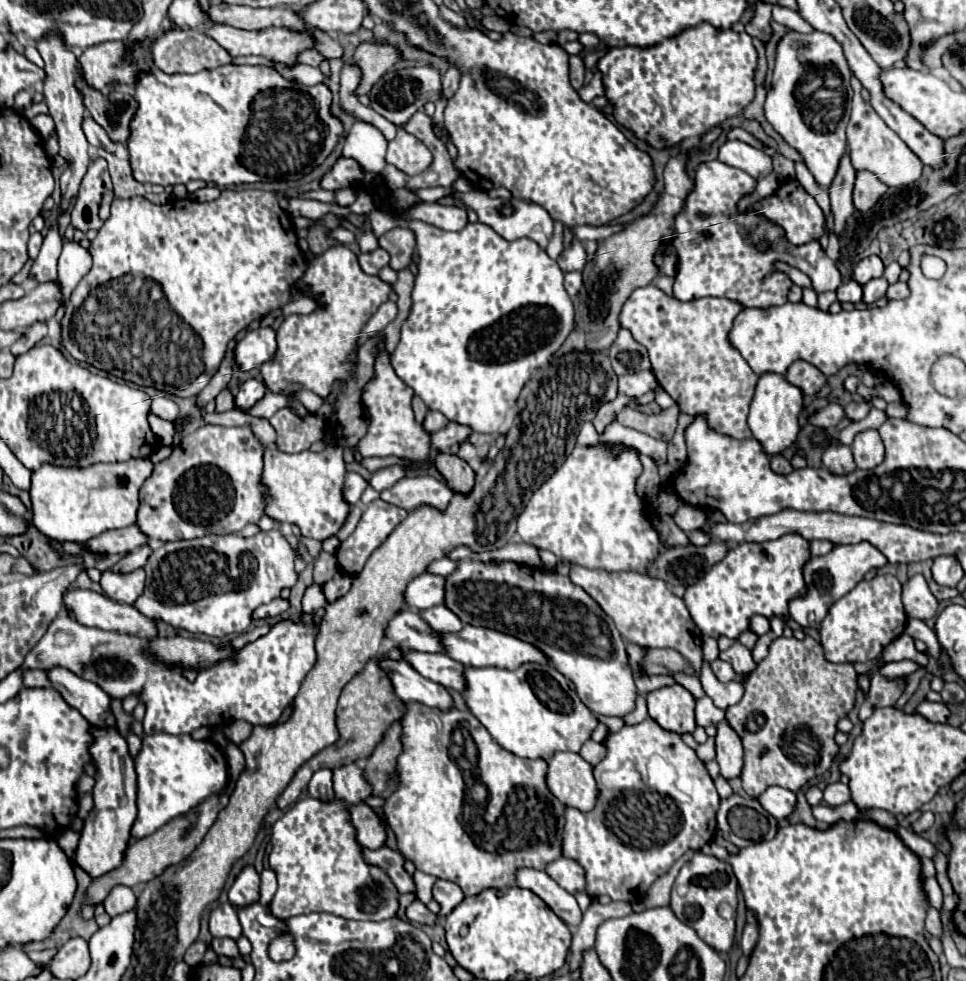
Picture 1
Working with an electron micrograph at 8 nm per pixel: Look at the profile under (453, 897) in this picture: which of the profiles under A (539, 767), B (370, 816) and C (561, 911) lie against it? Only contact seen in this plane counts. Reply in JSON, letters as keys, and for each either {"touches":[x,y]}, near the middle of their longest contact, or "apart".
{"A":{"touches":[454,884]},"B":"apart","C":"apart"}

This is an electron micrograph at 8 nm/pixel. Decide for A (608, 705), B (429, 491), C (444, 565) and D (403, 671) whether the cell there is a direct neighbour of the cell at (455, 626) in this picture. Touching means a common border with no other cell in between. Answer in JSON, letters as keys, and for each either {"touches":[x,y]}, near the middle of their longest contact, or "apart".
{"A":{"touches":[454,613]},"B":"apart","C":"apart","D":"apart"}

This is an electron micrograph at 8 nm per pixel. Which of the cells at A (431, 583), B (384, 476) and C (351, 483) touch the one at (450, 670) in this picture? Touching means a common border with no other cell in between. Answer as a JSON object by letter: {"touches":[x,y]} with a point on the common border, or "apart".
{"A":"apart","B":"apart","C":"apart"}

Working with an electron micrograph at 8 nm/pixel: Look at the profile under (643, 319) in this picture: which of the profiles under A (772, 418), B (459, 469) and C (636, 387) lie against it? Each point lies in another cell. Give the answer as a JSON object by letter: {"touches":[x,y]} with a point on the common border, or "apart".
{"A":{"touches":[749,408]},"B":"apart","C":{"touches":[654,377]}}

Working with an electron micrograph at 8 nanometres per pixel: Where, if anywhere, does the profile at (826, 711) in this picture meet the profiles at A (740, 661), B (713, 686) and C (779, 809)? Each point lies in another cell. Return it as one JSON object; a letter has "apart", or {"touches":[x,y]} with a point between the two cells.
{"A":{"touches":[752,671]},"B":{"touches":[741,698]},"C":{"touches":[778,786]}}

